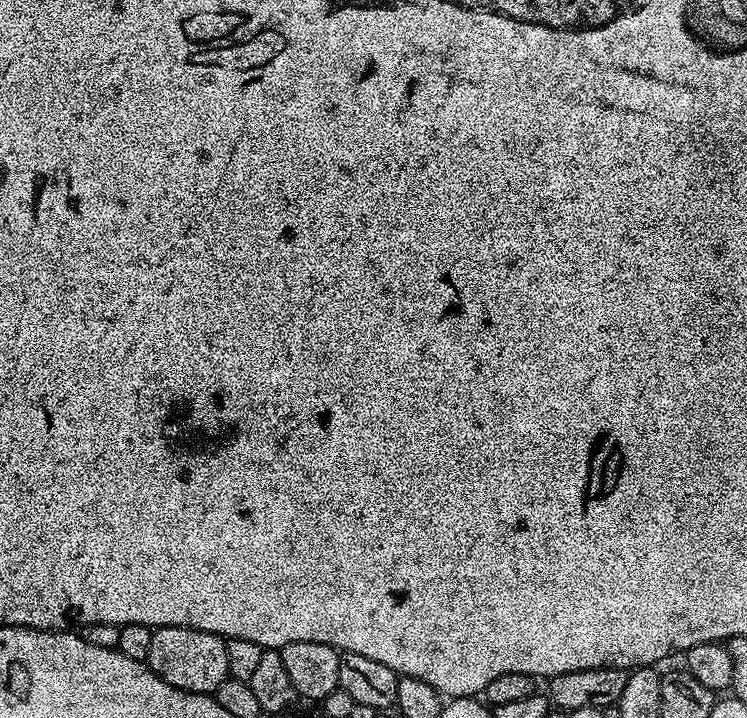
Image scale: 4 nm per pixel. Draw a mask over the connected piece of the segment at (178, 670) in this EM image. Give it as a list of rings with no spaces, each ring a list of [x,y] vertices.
[[[157,628],[150,638],[148,667],[154,670],[170,686],[187,692],[215,693],[224,680],[229,679],[226,666],[226,643],[213,632],[193,628]]]

